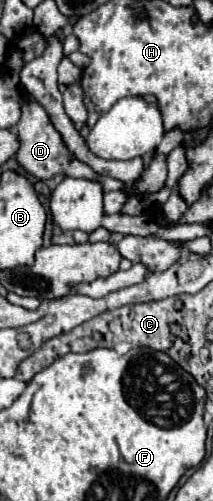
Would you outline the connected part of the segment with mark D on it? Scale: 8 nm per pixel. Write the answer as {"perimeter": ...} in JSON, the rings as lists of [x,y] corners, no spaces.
{"perimeter":[[[26,98],[24,104],[22,104],[22,118],[16,126],[16,134],[18,134],[18,142],[20,142],[20,148],[16,152],[16,160],[18,164],[28,172],[32,174],[36,180],[48,180],[60,172],[64,172],[66,176],[72,176],[72,178],[86,178],[86,180],[94,180],[94,182],[100,182],[102,190],[104,192],[110,192],[110,190],[120,190],[122,188],[122,182],[120,180],[114,180],[109,176],[100,176],[96,174],[90,166],[82,164],[80,160],[76,160],[66,144],[62,142],[62,136],[58,134],[58,130],[52,126],[46,110],[34,100],[34,98]]]}

